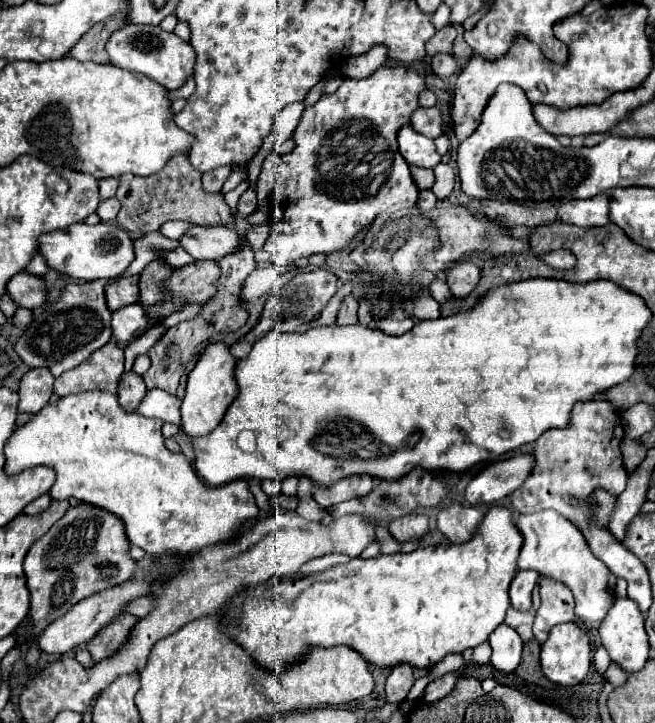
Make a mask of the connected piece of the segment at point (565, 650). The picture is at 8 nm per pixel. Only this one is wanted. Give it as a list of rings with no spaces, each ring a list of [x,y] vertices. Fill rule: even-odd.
[[[575,623],[555,625],[549,633],[549,639],[541,645],[541,669],[545,677],[553,683],[569,687],[581,683],[589,667],[591,667],[591,645],[589,645],[587,631]]]

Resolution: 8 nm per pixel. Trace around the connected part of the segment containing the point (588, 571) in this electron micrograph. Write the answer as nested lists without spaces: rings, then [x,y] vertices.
[[[553,509],[533,515],[517,515],[517,527],[525,541],[517,561],[519,569],[533,569],[543,577],[561,581],[575,597],[575,617],[583,623],[601,623],[615,601],[617,577],[591,553],[581,531]]]

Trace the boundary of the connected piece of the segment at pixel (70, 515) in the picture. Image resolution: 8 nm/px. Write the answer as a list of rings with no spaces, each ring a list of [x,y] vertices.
[[[79,503],[69,507],[61,521],[57,521],[47,535],[43,535],[25,557],[25,575],[27,589],[31,593],[31,619],[33,629],[30,632],[26,662],[33,673],[38,669],[40,651],[35,644],[39,631],[43,631],[57,617],[65,615],[81,599],[99,593],[107,587],[115,587],[135,575],[135,559],[129,555],[131,543],[125,535],[125,527],[117,515],[103,511],[101,507],[91,507]]]

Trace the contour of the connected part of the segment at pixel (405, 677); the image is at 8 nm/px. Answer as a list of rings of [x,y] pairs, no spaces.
[[[401,663],[399,667],[393,667],[391,673],[389,673],[389,677],[387,677],[387,683],[385,683],[387,699],[391,703],[395,703],[395,705],[401,703],[407,697],[407,693],[409,693],[409,689],[411,689],[413,683],[415,683],[413,667],[409,667],[407,663]]]

